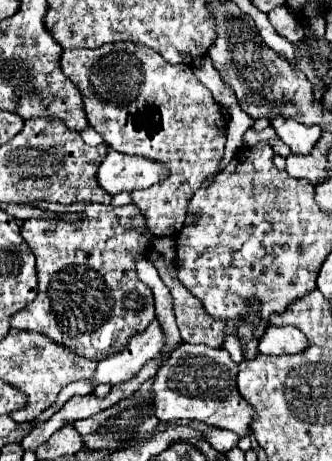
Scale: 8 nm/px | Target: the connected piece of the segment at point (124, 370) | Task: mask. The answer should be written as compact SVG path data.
M153 321L153 325L149 325L145 333L137 333L137 337L131 337L129 345L121 353L115 353L97 363L93 379L89 379L91 387L115 387L131 379L147 361L159 355L163 343L165 337L161 333L161 327L157 325L157 321Z

